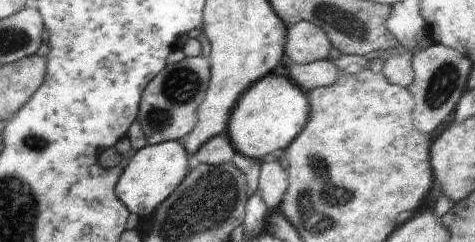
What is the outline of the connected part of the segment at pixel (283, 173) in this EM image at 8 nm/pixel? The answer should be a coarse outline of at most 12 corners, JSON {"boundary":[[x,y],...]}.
{"boundary":[[277,157],[262,166],[257,191],[269,211],[281,204],[289,173]]}

